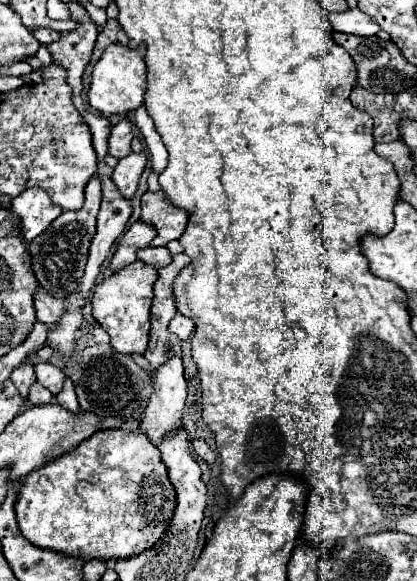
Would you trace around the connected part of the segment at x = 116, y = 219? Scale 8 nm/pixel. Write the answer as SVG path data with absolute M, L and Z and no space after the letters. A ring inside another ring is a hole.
M103 176L101 184L103 184L103 202L101 202L101 210L97 216L97 234L91 240L89 258L87 258L87 264L83 270L83 278L81 278L79 288L75 292L83 302L91 296L99 268L101 268L103 260L107 258L115 238L125 230L125 224L131 216L129 200L125 202L125 198L113 186L111 178Z

